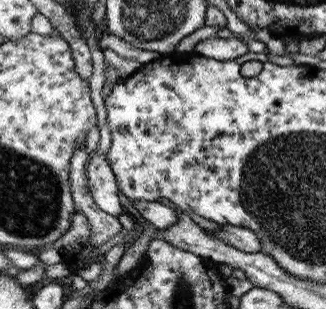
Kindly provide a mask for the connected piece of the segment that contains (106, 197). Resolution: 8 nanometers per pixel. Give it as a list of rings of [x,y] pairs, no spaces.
[[[95,149],[89,155],[86,172],[88,192],[94,205],[100,211],[117,219],[125,211],[118,200],[119,191],[108,159],[99,155]]]

